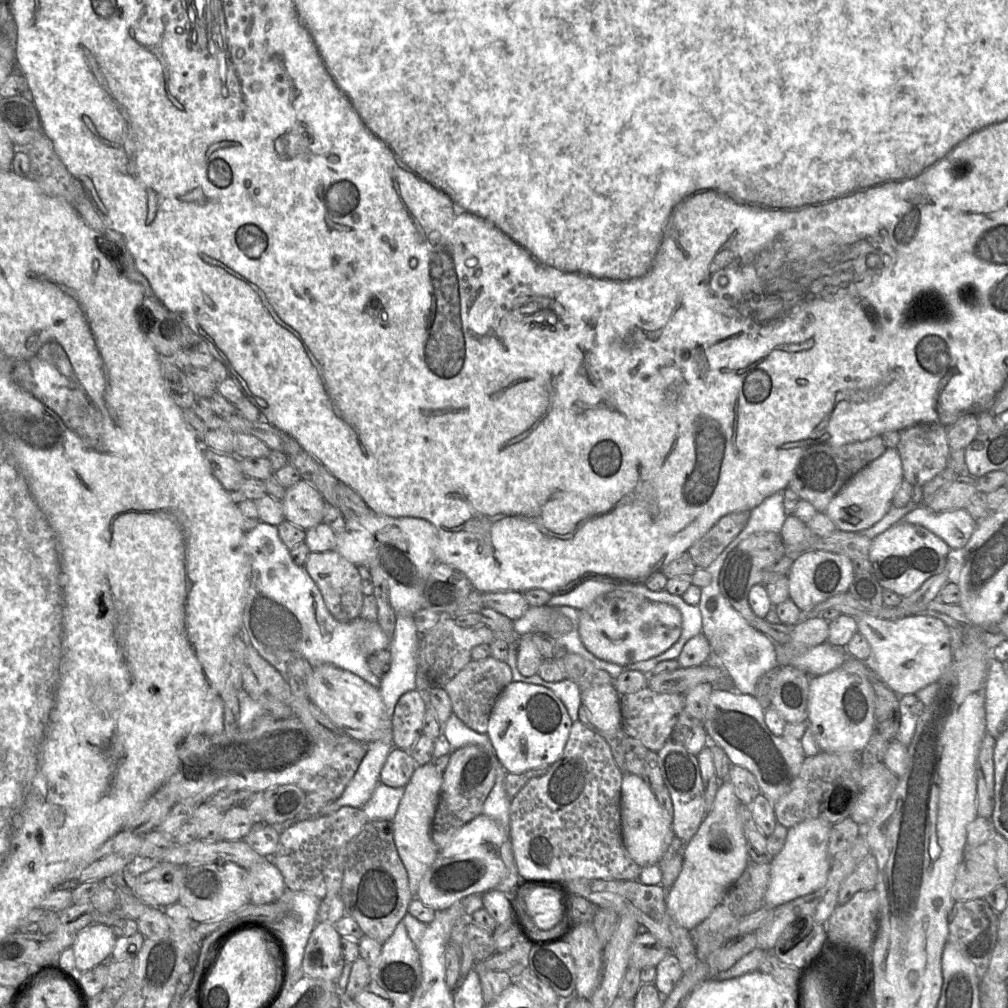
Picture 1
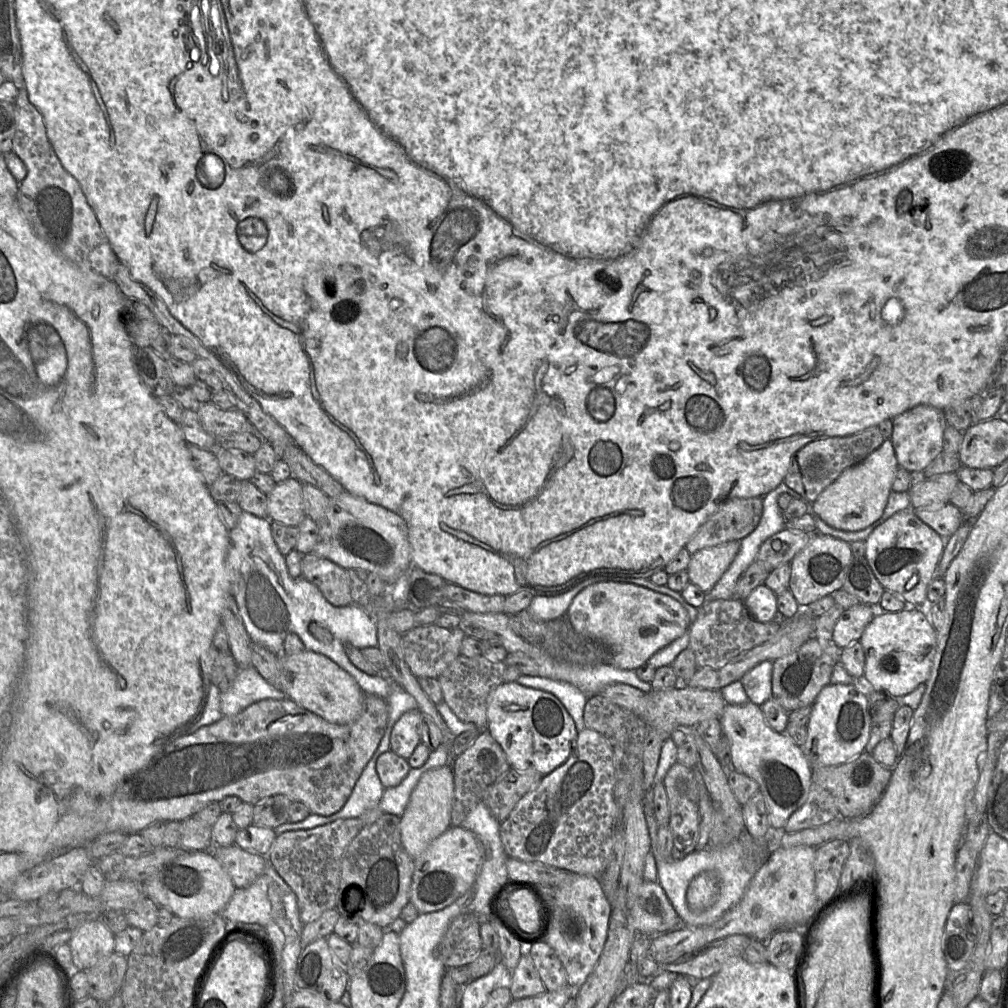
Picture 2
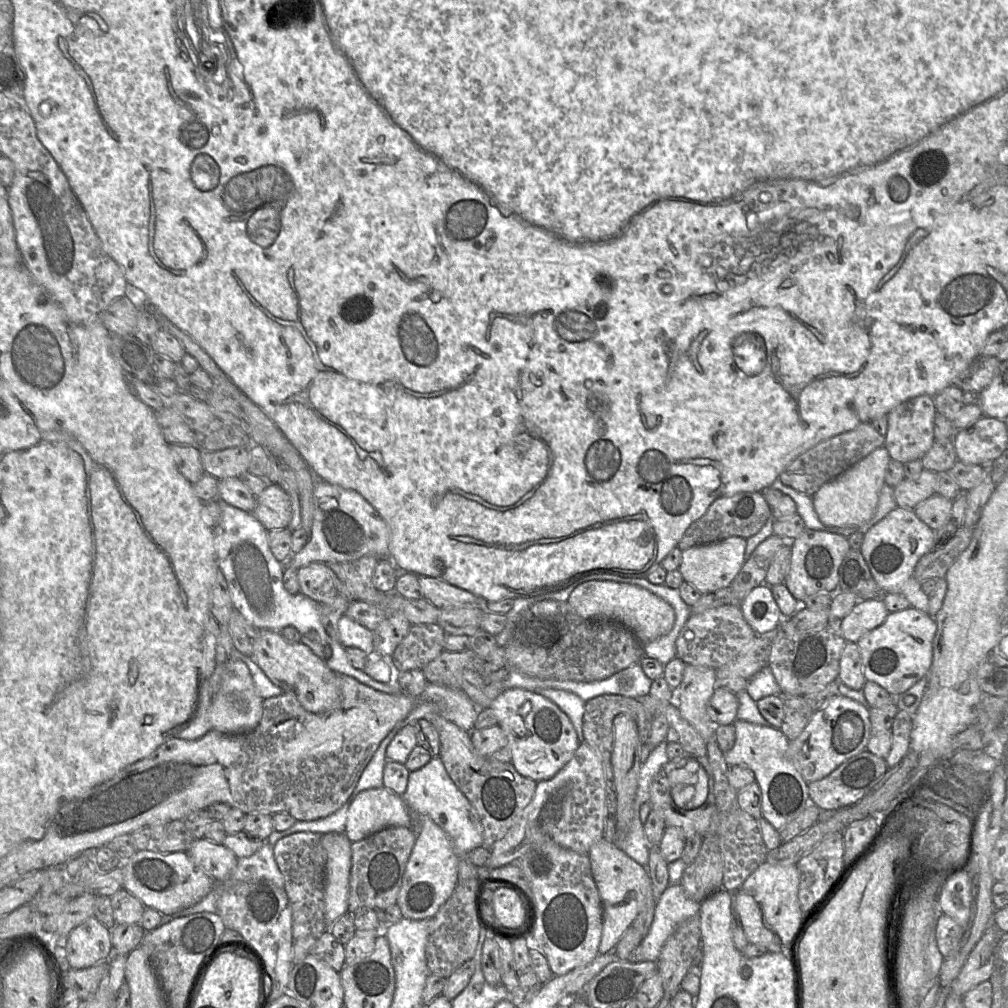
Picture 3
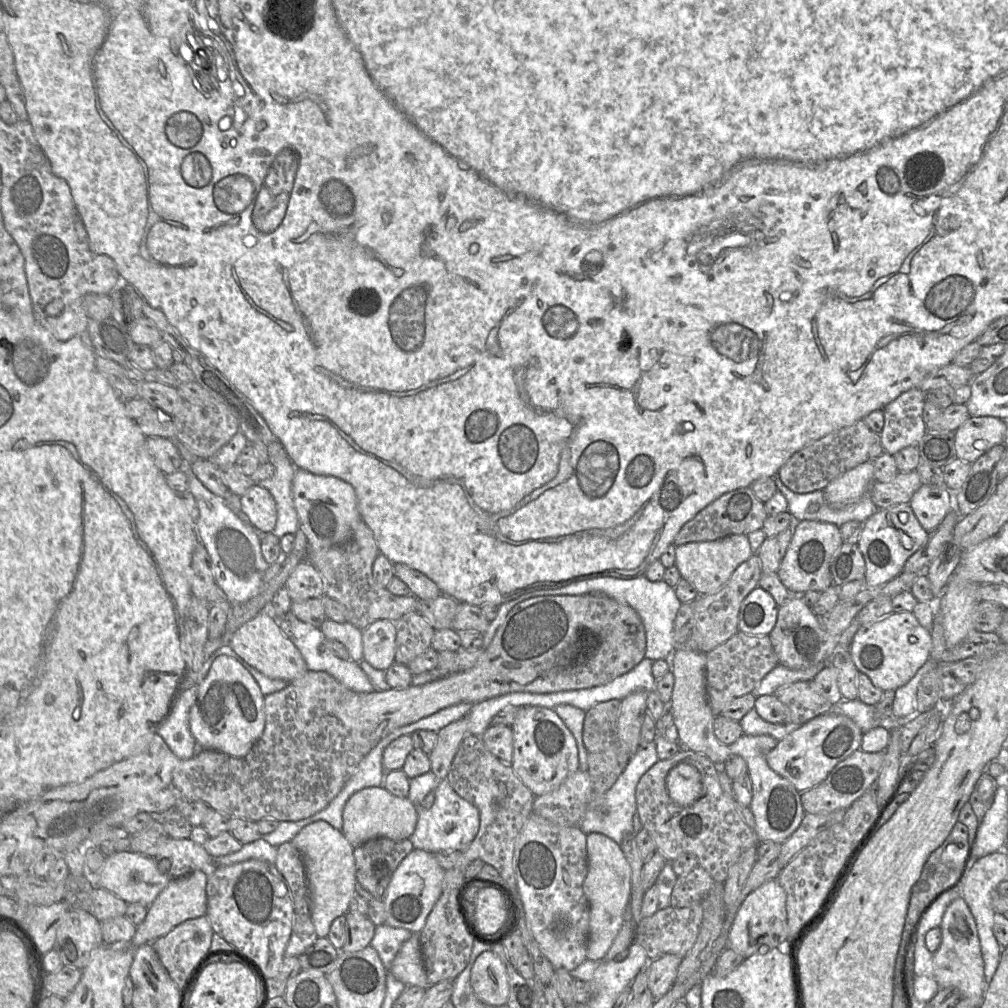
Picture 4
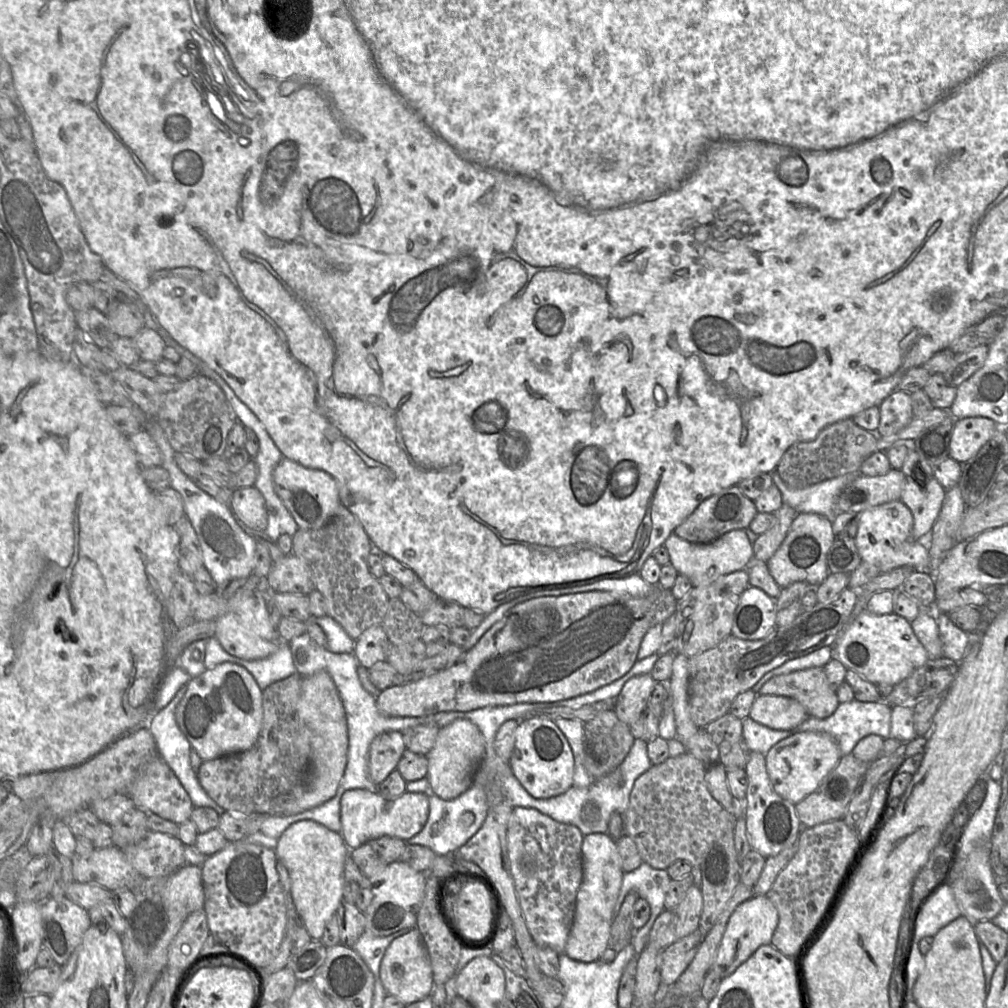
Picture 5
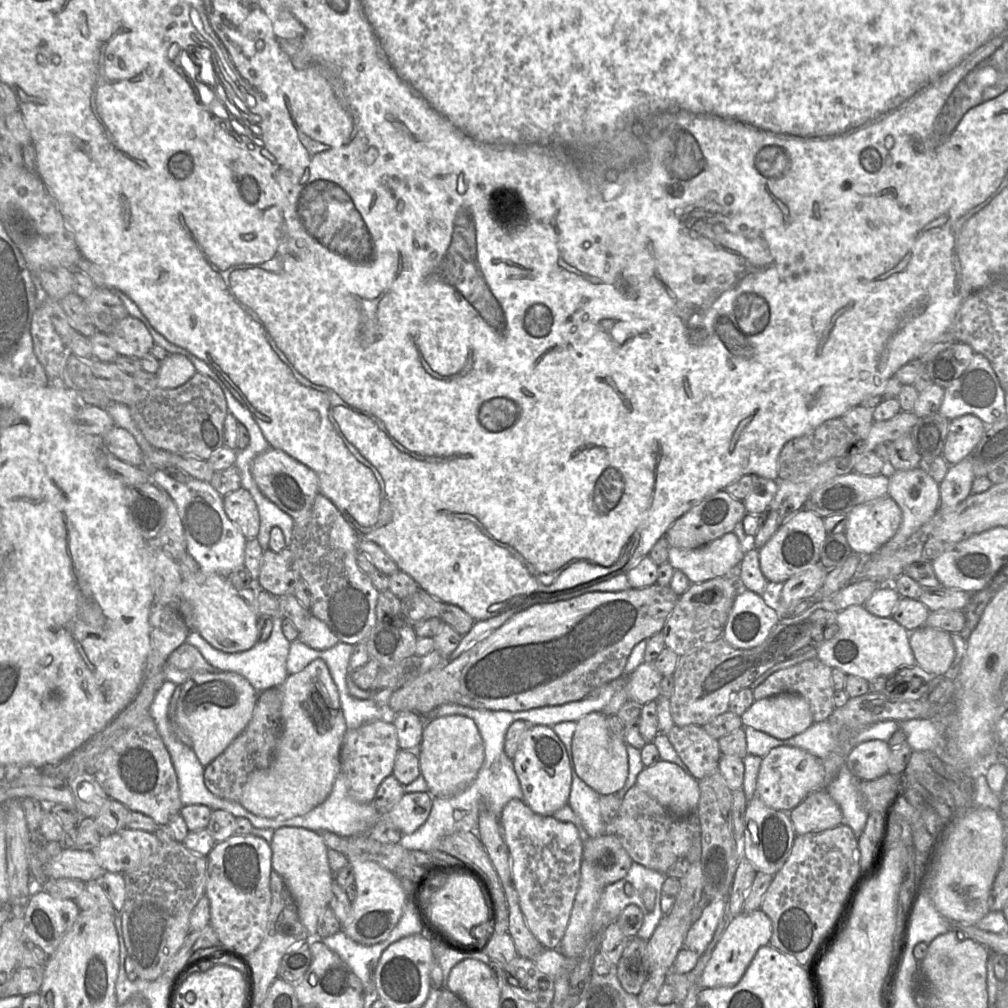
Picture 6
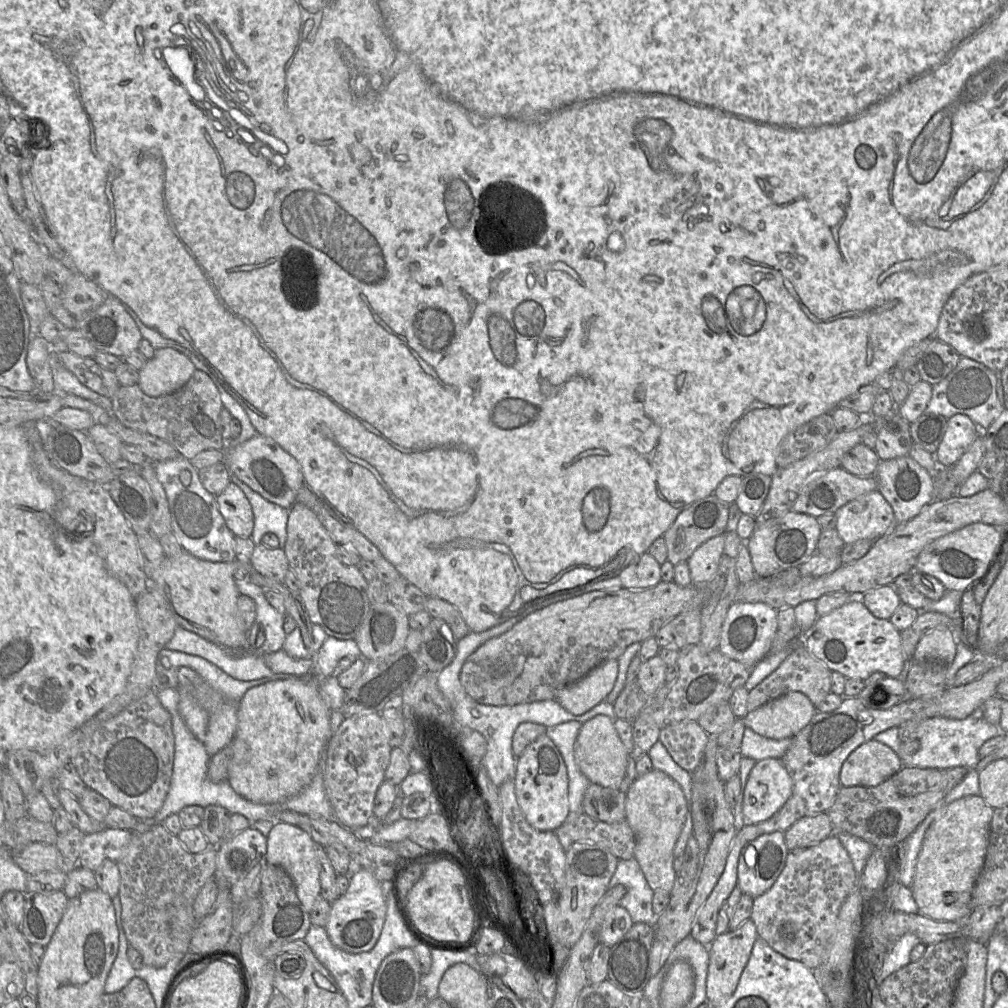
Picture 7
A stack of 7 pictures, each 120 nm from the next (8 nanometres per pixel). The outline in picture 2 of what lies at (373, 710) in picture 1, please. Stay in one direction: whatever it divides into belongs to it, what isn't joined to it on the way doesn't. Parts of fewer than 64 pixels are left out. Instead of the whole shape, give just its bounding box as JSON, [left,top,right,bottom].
[278,649,364,724]

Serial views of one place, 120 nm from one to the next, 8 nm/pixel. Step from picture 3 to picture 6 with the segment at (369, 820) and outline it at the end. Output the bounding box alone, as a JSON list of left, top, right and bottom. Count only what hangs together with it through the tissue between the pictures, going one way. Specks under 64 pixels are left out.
[368,792,433,834]

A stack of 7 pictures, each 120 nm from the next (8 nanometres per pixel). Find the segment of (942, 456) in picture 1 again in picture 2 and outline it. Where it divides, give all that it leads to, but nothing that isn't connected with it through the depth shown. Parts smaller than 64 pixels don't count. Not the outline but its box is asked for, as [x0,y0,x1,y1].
[891,404,947,472]

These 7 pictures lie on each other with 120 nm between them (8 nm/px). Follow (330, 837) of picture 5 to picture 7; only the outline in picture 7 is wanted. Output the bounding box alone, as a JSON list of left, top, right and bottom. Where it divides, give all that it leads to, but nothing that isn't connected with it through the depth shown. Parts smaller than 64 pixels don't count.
[266,823,321,913]

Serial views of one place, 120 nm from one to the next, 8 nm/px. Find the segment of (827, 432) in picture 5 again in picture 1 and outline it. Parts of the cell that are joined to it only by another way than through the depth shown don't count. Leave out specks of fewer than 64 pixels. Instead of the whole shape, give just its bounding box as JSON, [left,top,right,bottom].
[787,435,887,513]

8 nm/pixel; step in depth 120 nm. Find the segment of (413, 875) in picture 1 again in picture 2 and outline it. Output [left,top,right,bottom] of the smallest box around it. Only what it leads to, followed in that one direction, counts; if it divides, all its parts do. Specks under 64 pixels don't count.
[400,764,454,859]

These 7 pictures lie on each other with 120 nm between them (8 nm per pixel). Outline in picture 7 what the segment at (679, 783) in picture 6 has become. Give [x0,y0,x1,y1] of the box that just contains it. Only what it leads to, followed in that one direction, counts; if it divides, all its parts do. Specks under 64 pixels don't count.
[626,769,689,893]

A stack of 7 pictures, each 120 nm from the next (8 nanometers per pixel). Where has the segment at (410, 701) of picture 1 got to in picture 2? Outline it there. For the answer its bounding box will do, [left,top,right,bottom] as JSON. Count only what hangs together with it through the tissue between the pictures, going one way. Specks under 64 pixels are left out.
[390,708,420,759]

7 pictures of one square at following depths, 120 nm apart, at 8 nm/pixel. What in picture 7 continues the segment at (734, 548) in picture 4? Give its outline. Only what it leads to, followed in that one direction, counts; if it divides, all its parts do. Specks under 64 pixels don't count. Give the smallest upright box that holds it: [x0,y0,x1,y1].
[688,535,725,585]

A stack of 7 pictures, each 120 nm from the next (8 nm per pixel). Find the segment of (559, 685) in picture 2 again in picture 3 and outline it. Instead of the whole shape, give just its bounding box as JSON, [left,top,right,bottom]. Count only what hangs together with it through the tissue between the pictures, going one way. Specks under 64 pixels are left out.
[534,688,585,744]

